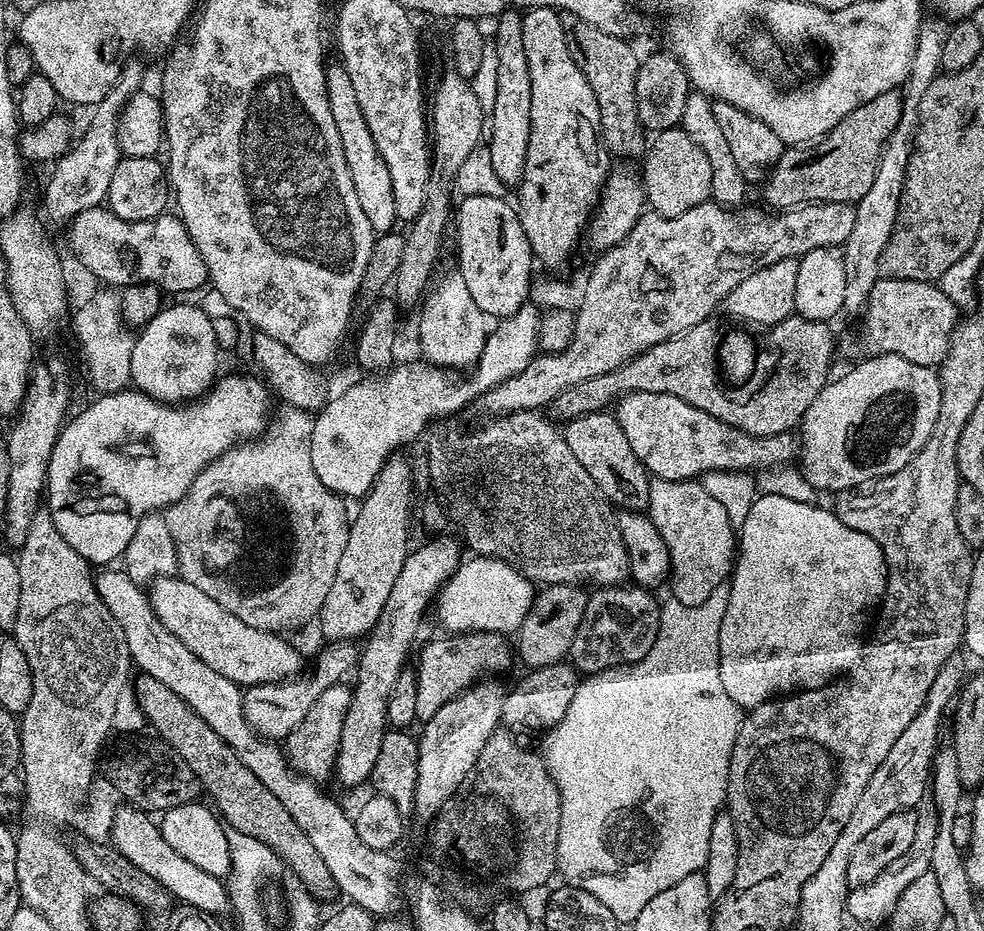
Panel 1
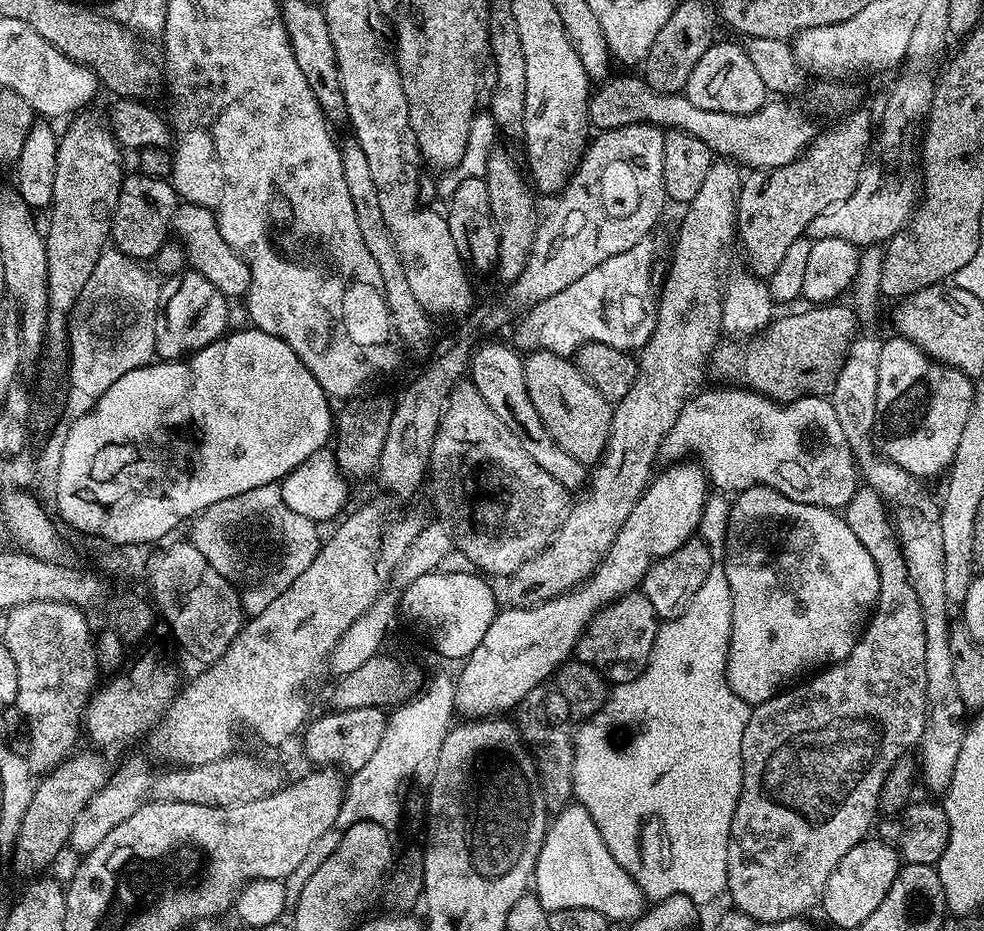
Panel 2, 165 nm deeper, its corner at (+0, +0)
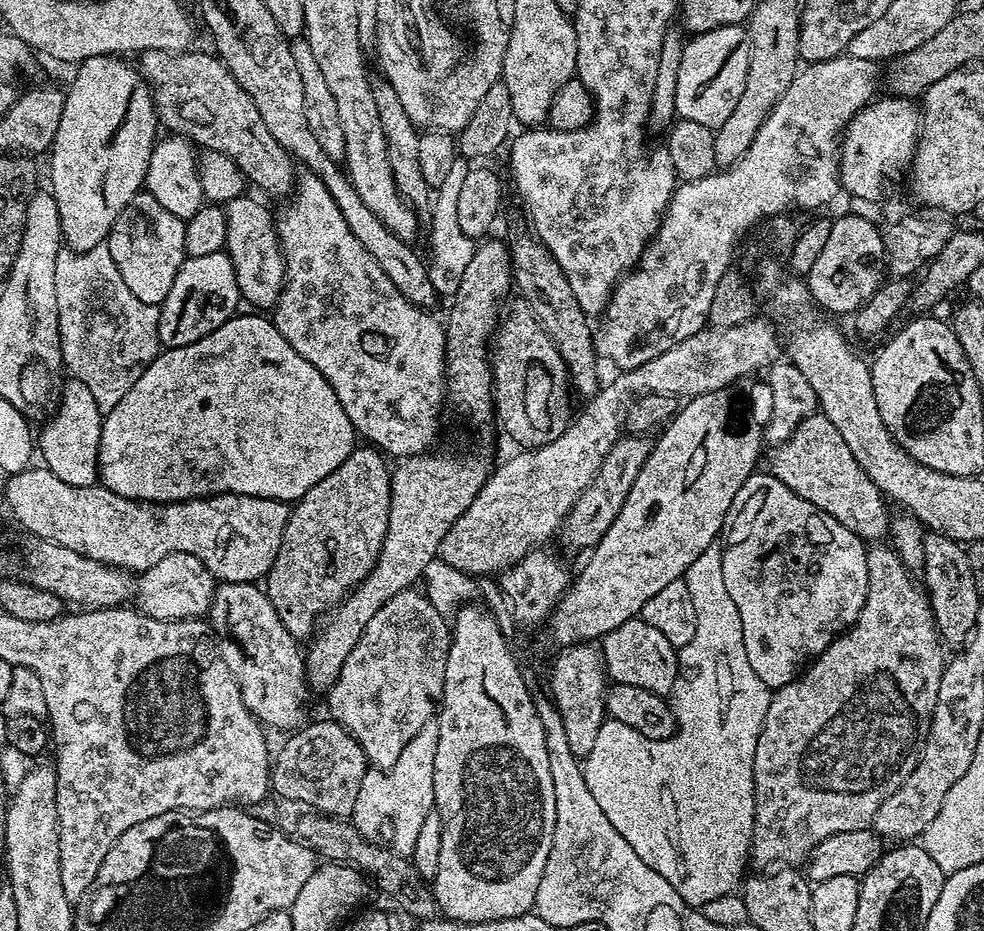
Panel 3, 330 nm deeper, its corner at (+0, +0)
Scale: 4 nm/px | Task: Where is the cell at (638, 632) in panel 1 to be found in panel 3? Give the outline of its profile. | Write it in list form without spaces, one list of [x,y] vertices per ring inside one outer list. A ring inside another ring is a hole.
[[[639,618],[622,622],[618,630],[610,630],[599,645],[604,658],[604,670],[612,684],[642,686],[654,694],[667,697],[678,676],[678,650],[673,644],[655,629],[650,622]]]

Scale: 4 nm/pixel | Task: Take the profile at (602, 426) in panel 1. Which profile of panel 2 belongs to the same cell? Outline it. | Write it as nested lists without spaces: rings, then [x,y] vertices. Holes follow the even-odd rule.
[[[532,350],[523,357],[526,390],[562,450],[569,452],[585,466],[592,466],[604,455],[612,430],[613,405],[584,375],[576,362],[553,352]]]

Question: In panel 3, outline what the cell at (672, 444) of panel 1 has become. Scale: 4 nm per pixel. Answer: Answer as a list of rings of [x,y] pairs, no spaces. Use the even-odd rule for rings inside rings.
[[[822,414],[805,418],[788,440],[779,441],[769,458],[767,467],[771,475],[777,476],[798,498],[810,502],[818,510],[830,514],[846,530],[865,542],[880,542],[890,532],[890,511],[884,493],[870,482],[870,478],[858,466],[850,446],[838,434],[834,422]]]

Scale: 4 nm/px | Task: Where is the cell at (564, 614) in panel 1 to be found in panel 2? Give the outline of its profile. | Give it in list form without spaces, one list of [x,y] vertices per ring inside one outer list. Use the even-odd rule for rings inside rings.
[[[716,158],[713,159],[710,170],[706,170],[706,179],[703,180],[702,186],[698,190],[698,194],[694,194],[694,198],[688,201],[686,211],[688,213],[684,216],[684,221],[680,224],[680,233],[676,236],[676,249],[672,252],[672,265],[668,268],[668,277],[665,278],[664,284],[662,280],[662,287],[658,292],[658,307],[656,310],[656,329],[648,344],[639,353],[639,372],[637,380],[633,384],[633,388],[622,400],[615,405],[612,414],[612,430],[608,435],[608,445],[604,448],[604,455],[600,457],[598,463],[591,469],[590,483],[587,485],[586,491],[583,493],[584,500],[577,499],[572,505],[572,509],[568,512],[567,518],[560,524],[559,531],[556,532],[556,537],[548,544],[546,550],[542,550],[534,558],[530,558],[530,562],[526,562],[521,566],[517,572],[514,573],[507,581],[508,596],[513,605],[522,608],[531,608],[533,604],[544,604],[548,600],[553,600],[571,591],[572,588],[577,588],[579,584],[588,579],[592,572],[599,567],[600,563],[608,557],[608,551],[614,546],[614,538],[618,538],[618,534],[622,530],[622,526],[626,522],[626,518],[630,518],[630,514],[634,510],[634,506],[640,501],[640,496],[643,494],[645,488],[648,487],[650,481],[653,479],[654,471],[652,467],[656,464],[656,456],[661,455],[664,439],[672,433],[678,414],[687,405],[689,400],[701,391],[704,380],[704,367],[710,364],[710,357],[715,353],[718,345],[722,340],[722,329],[724,327],[724,285],[726,283],[726,275],[724,276],[724,251],[734,244],[734,237],[737,235],[737,204],[739,202],[740,187],[742,183],[742,168],[736,161],[729,158]]]

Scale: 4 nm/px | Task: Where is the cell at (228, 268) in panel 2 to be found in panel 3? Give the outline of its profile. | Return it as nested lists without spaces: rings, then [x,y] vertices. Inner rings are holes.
[[[245,194],[230,198],[230,202],[223,205],[228,223],[224,247],[234,266],[234,278],[238,278],[238,290],[243,303],[253,304],[256,310],[268,310],[275,305],[280,291],[284,289],[284,255],[276,233],[274,212],[263,204],[263,199],[260,200]]]

